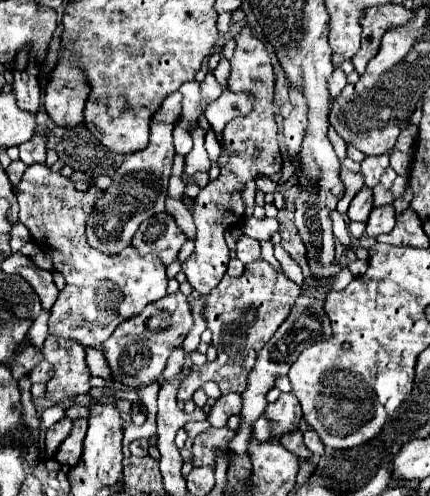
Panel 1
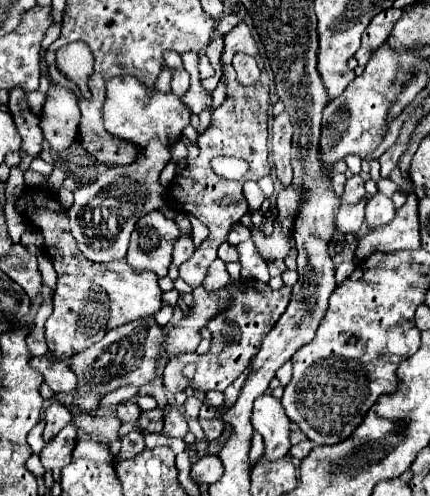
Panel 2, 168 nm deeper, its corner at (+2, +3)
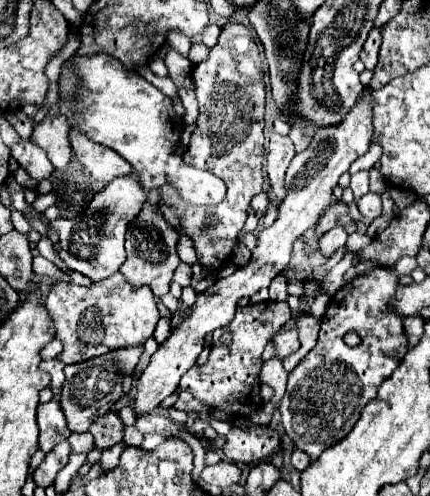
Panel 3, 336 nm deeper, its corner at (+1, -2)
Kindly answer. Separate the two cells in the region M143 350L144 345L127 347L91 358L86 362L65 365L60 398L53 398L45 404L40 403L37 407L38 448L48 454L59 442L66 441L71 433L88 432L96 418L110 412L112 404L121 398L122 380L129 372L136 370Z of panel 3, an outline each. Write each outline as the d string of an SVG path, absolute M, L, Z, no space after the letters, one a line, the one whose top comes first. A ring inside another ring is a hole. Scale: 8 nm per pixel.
M144 345L118 349L106 355L98 356L78 364L65 365L64 384L61 387L60 410L67 422L67 429L72 433L82 434L89 431L92 422L107 412L122 395L122 380L128 373L136 370L143 353Z
M53 398L37 407L37 424L39 430L38 448L45 454L72 433L67 429L66 418L60 410L60 399Z

